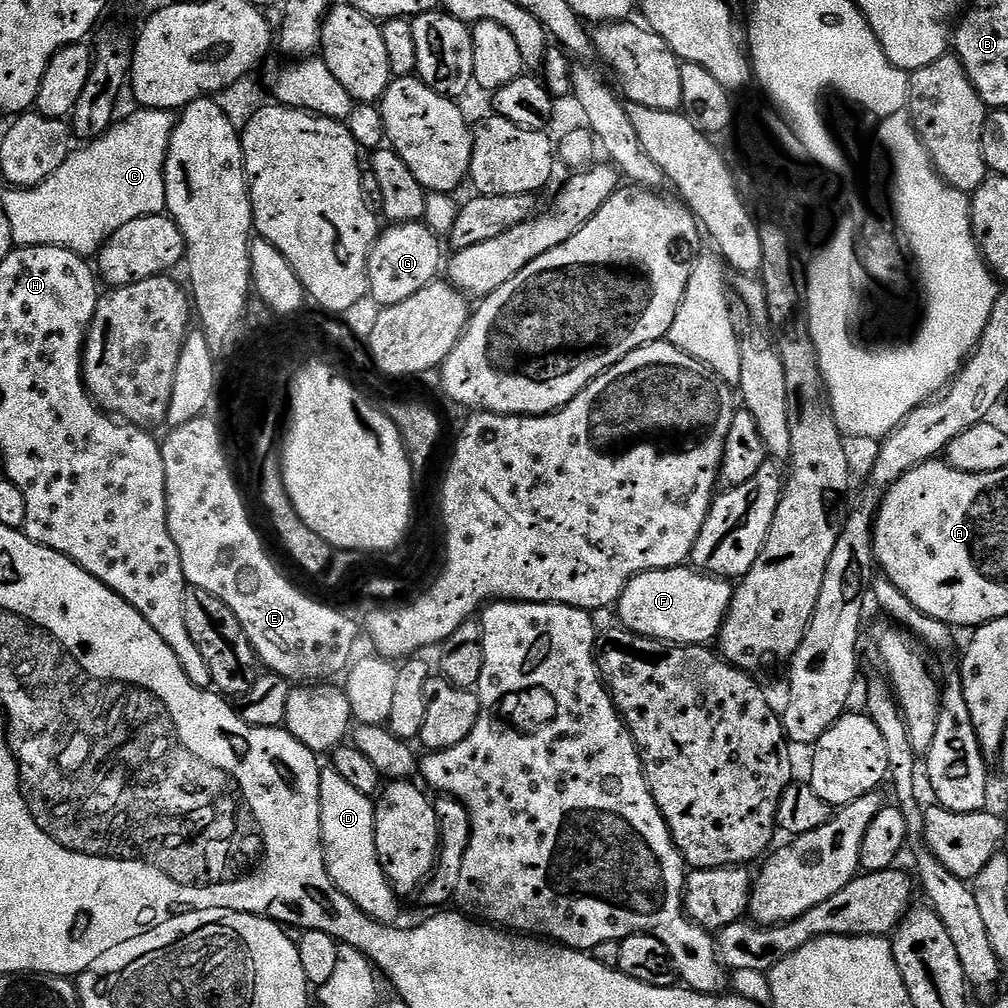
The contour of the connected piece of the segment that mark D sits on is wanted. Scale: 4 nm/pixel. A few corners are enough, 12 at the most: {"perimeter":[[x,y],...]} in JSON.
{"perimeter":[[320,773],[328,873],[349,900],[395,925],[400,898],[374,845],[375,803]]}

